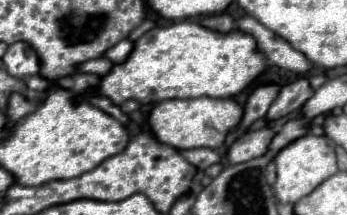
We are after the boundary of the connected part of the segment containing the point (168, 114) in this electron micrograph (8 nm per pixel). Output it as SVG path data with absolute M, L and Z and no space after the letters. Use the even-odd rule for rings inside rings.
M198 97L198 99L168 99L160 101L152 107L148 115L150 129L158 137L160 143L166 143L176 149L194 149L194 147L208 147L220 149L226 141L226 135L236 131L244 115L244 109L234 99L212 99L212 97Z

